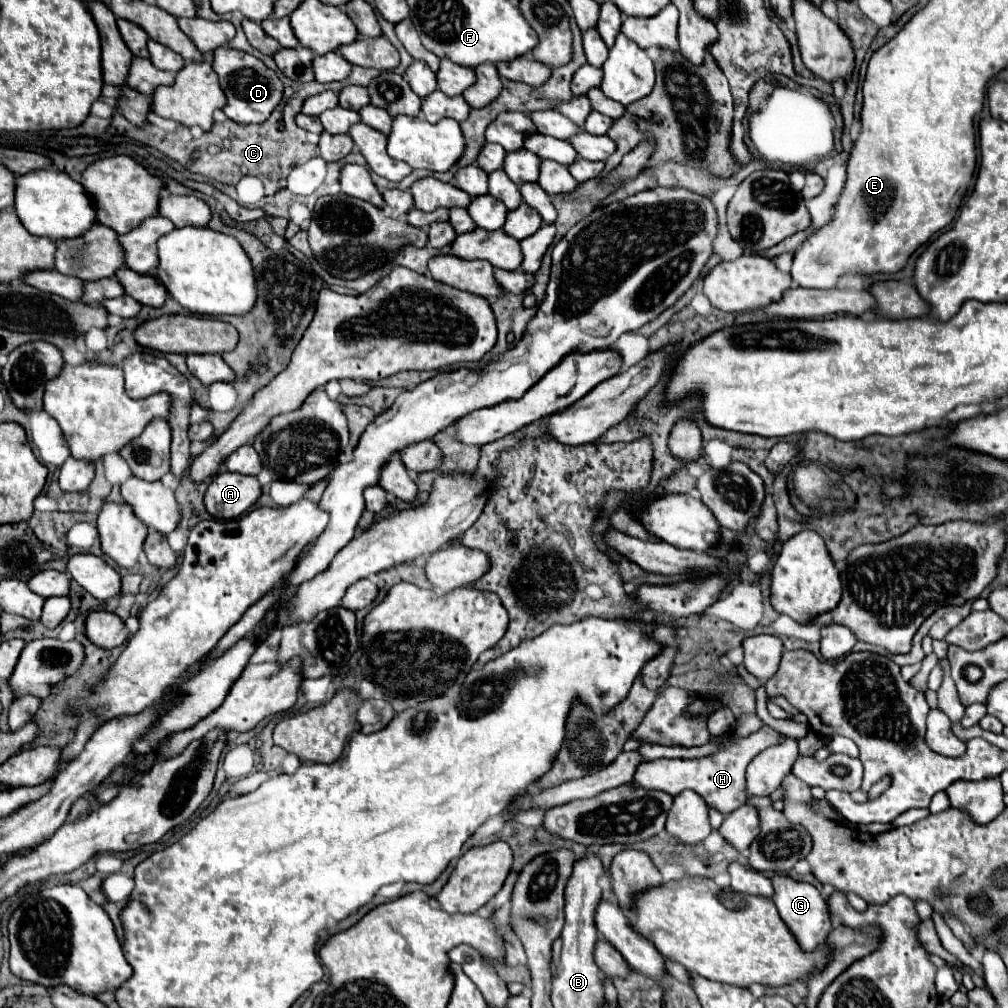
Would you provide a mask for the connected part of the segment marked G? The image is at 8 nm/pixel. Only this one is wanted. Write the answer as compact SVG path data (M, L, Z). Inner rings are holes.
M774 876L772 884L774 884L774 904L780 912L780 918L784 920L784 924L788 926L788 930L792 932L792 936L796 938L800 948L804 948L806 952L814 952L818 946L822 946L826 942L828 934L832 932L826 900L812 884L798 882L788 876Z

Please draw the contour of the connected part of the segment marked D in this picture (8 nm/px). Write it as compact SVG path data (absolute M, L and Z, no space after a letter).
M216 48L212 68L218 74L220 86L226 94L226 106L222 112L238 124L262 124L282 100L282 82L278 80L278 74L262 60L246 52L234 48Z

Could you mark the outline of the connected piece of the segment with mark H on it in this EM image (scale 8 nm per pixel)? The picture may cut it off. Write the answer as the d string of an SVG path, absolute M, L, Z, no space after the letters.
M764 726L746 738L732 738L728 734L728 736L720 736L718 740L722 740L726 746L712 756L694 758L694 760L658 758L658 760L650 760L650 762L640 764L636 768L632 784L638 788L646 788L646 790L662 790L670 796L676 796L688 788L688 790L698 792L706 800L706 804L714 806L722 814L730 814L732 810L736 810L738 806L742 806L746 802L746 778L744 778L746 766L750 764L750 760L758 752L762 752L764 748L778 742L778 732Z

